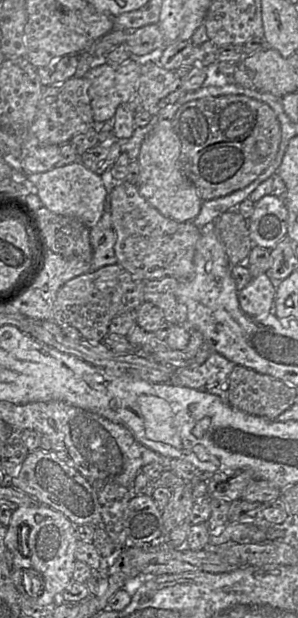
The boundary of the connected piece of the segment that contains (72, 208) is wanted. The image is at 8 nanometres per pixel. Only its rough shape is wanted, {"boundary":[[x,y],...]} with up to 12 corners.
{"boundary":[[80,161],[25,177],[43,207],[89,229],[104,213],[101,176]]}

